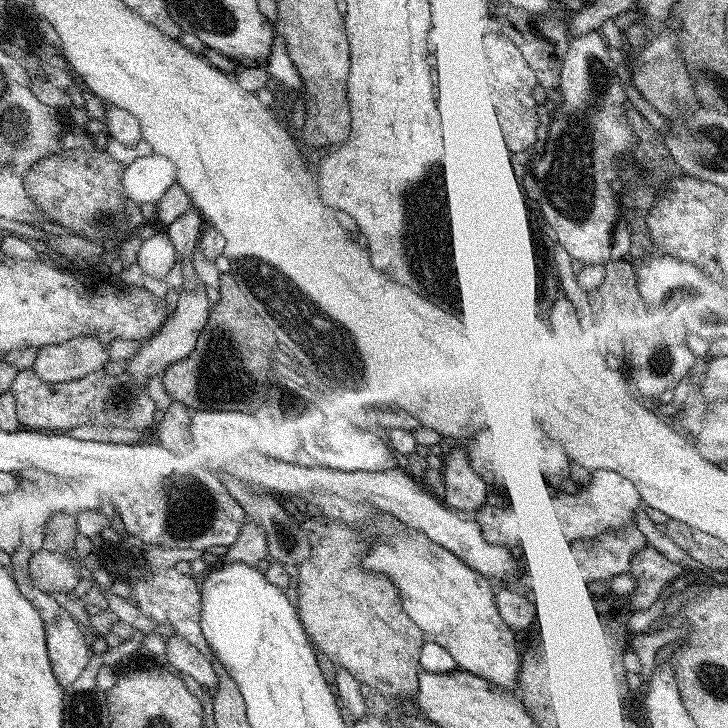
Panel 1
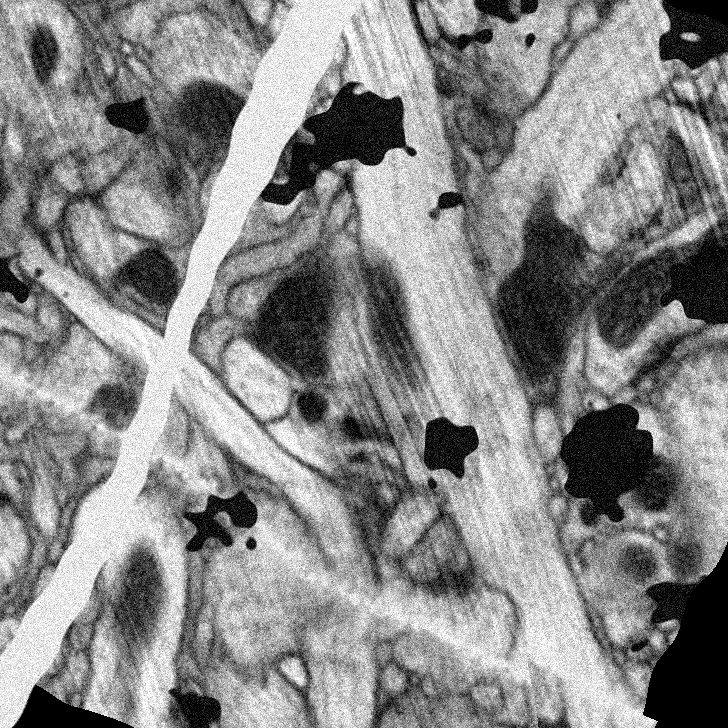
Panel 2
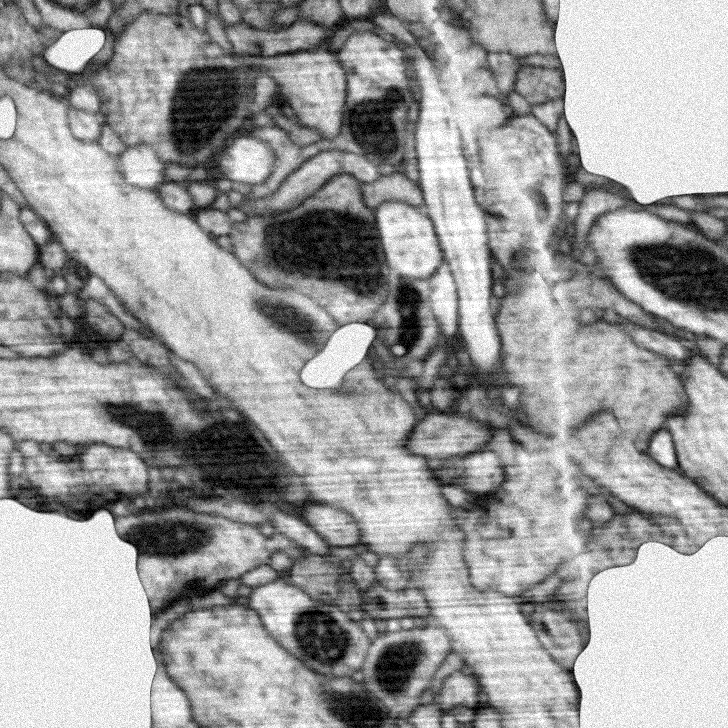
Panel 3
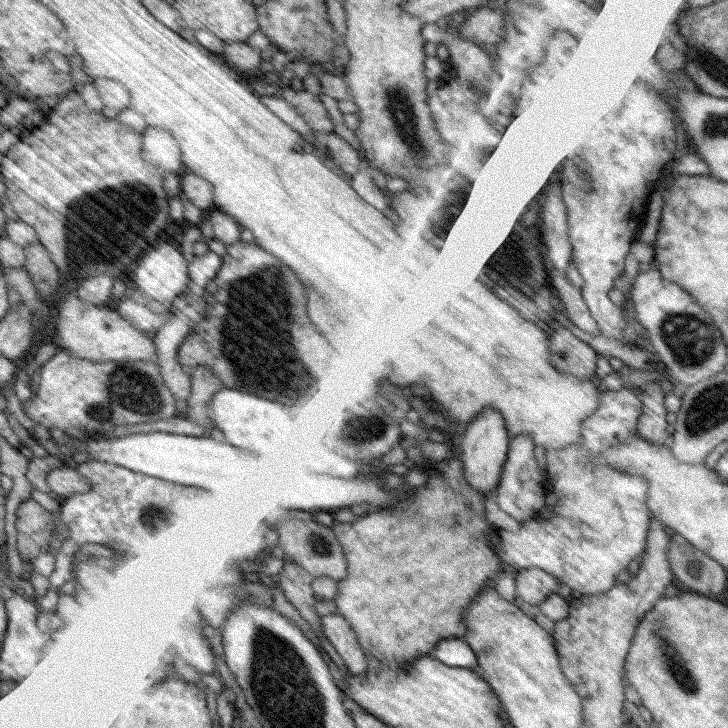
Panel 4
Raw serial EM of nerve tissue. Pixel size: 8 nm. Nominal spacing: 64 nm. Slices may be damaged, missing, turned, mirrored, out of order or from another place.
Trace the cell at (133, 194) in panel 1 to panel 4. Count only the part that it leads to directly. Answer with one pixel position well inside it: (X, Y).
(159, 148)

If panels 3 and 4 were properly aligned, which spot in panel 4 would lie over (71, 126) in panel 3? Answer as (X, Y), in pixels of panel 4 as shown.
(114, 84)

